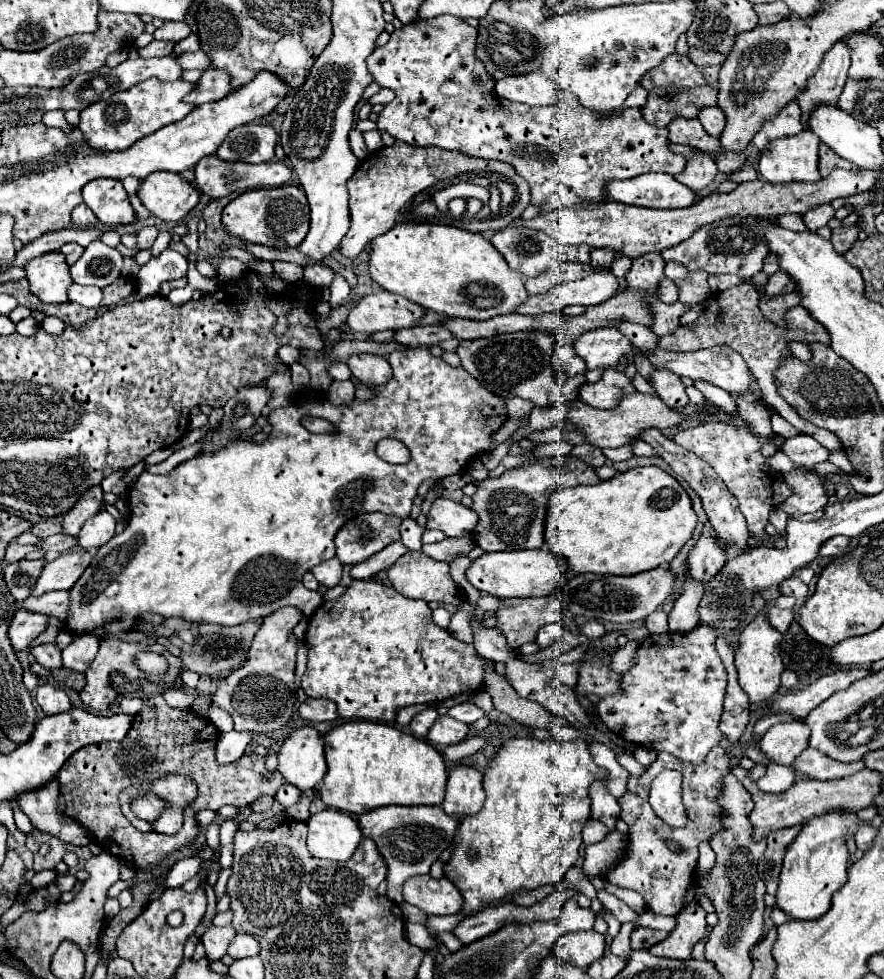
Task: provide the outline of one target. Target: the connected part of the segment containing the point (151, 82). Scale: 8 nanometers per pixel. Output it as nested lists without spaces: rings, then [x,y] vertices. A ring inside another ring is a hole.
[[[156,77],[146,79],[132,89],[118,91],[110,95],[106,101],[98,101],[96,105],[90,105],[82,111],[80,129],[84,133],[84,139],[90,147],[102,149],[102,151],[120,151],[132,147],[142,137],[176,123],[184,119],[190,111],[196,107],[192,103],[184,103],[184,95],[188,95],[192,89],[196,89],[196,83],[188,83],[184,79],[176,81],[160,81]]]

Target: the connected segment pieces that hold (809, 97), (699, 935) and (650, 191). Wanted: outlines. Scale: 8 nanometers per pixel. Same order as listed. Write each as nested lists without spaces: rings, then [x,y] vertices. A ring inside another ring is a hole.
[[[838,41],[826,55],[816,71],[816,75],[810,79],[808,89],[800,93],[798,105],[802,109],[802,125],[808,129],[810,113],[818,105],[836,105],[838,97],[846,83],[846,73],[850,67],[850,51],[846,43]]]
[[[692,901],[676,915],[676,919],[676,929],[664,941],[650,947],[650,953],[674,959],[692,957],[692,947],[706,937],[706,911],[700,907],[698,901]]]
[[[646,173],[626,181],[610,181],[606,197],[610,201],[652,209],[684,209],[696,199],[692,189],[686,189],[666,173]]]

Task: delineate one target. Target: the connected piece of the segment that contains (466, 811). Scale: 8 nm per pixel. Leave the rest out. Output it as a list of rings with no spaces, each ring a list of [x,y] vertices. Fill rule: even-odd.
[[[454,767],[448,775],[446,797],[442,809],[452,817],[470,817],[480,813],[486,793],[482,789],[482,773],[472,767]]]

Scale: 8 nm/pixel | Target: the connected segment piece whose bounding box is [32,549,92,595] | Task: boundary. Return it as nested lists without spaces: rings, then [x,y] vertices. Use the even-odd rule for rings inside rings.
[[[72,549],[62,553],[58,559],[50,561],[44,569],[42,575],[32,591],[32,595],[42,595],[48,591],[60,591],[60,589],[70,589],[80,575],[84,573],[84,569],[90,565],[92,555],[84,549]]]

